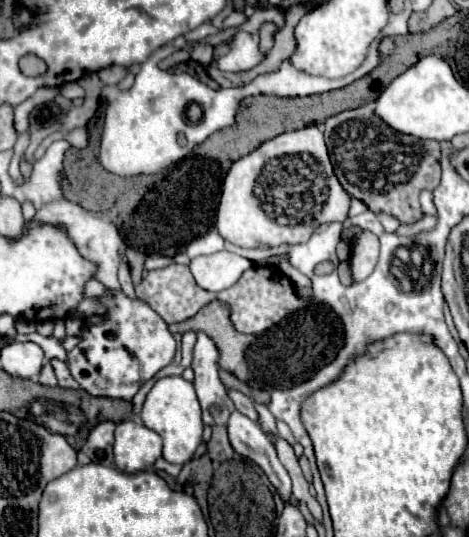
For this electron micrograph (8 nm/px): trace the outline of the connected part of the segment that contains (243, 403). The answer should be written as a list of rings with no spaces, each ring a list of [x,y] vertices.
[[[229,390],[227,394],[229,394],[229,398],[233,400],[233,404],[235,404],[235,408],[237,408],[239,412],[243,412],[245,416],[249,416],[249,418],[253,418],[253,420],[259,420],[257,410],[255,410],[255,406],[253,406],[253,400],[251,400],[249,396],[245,396],[245,394],[239,392],[239,390]]]

